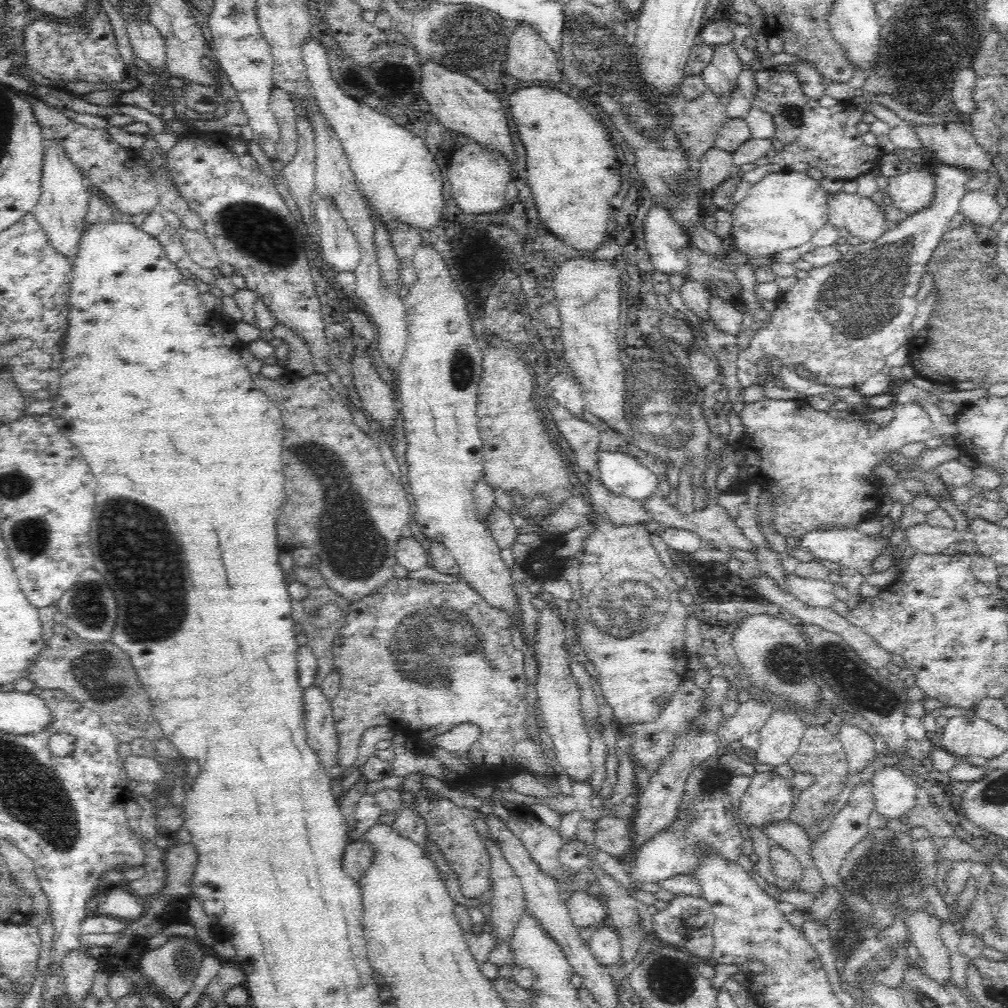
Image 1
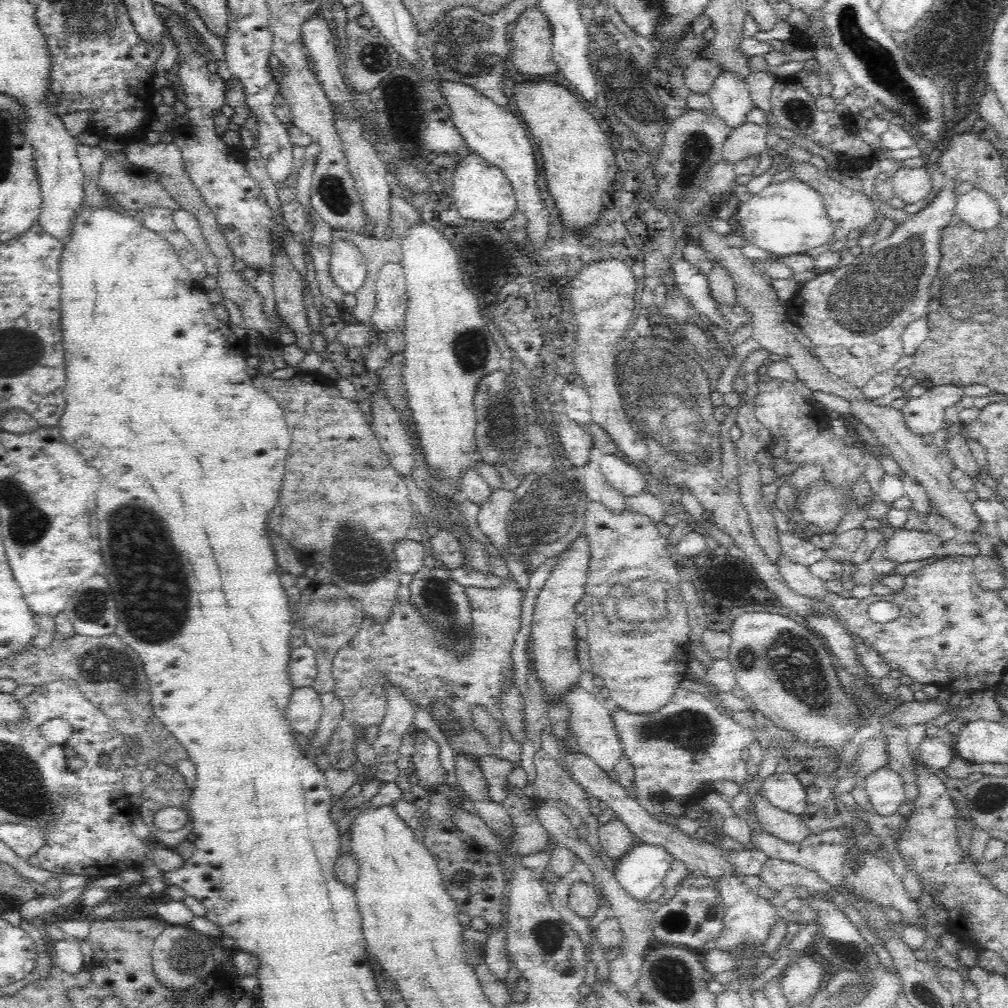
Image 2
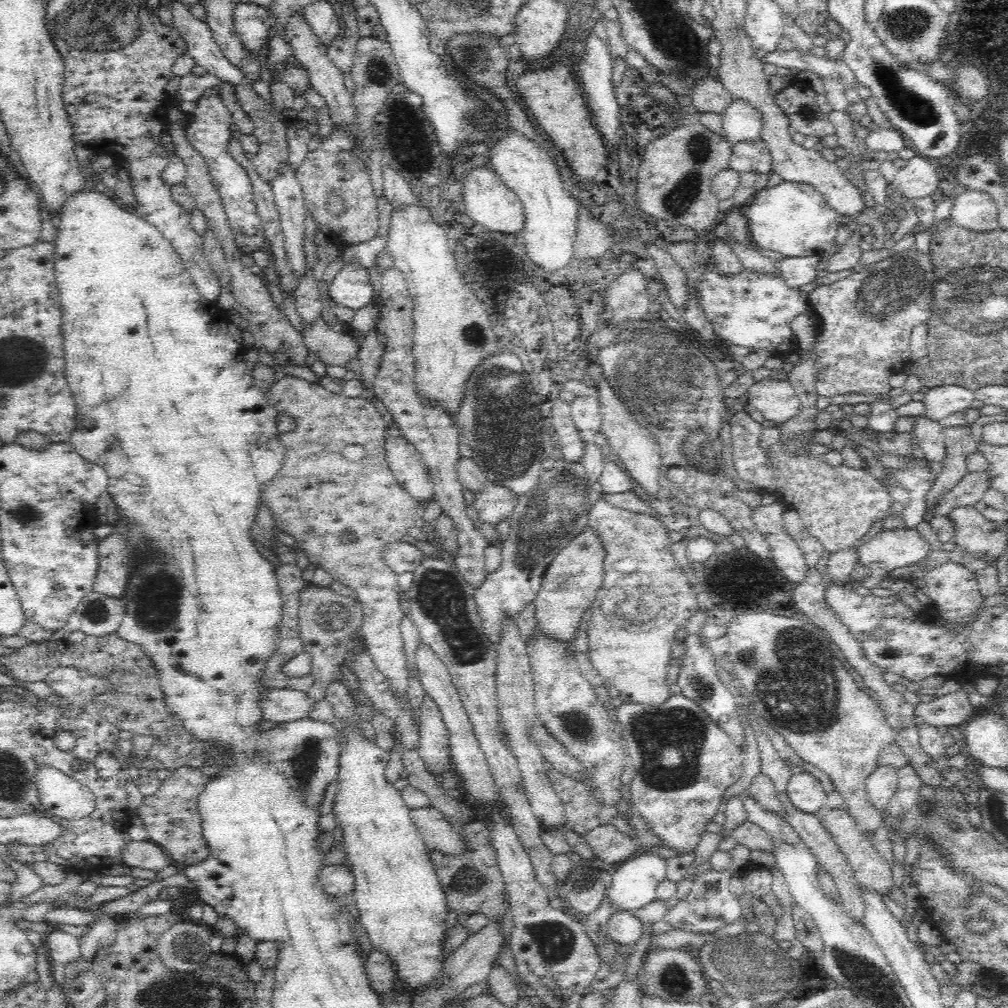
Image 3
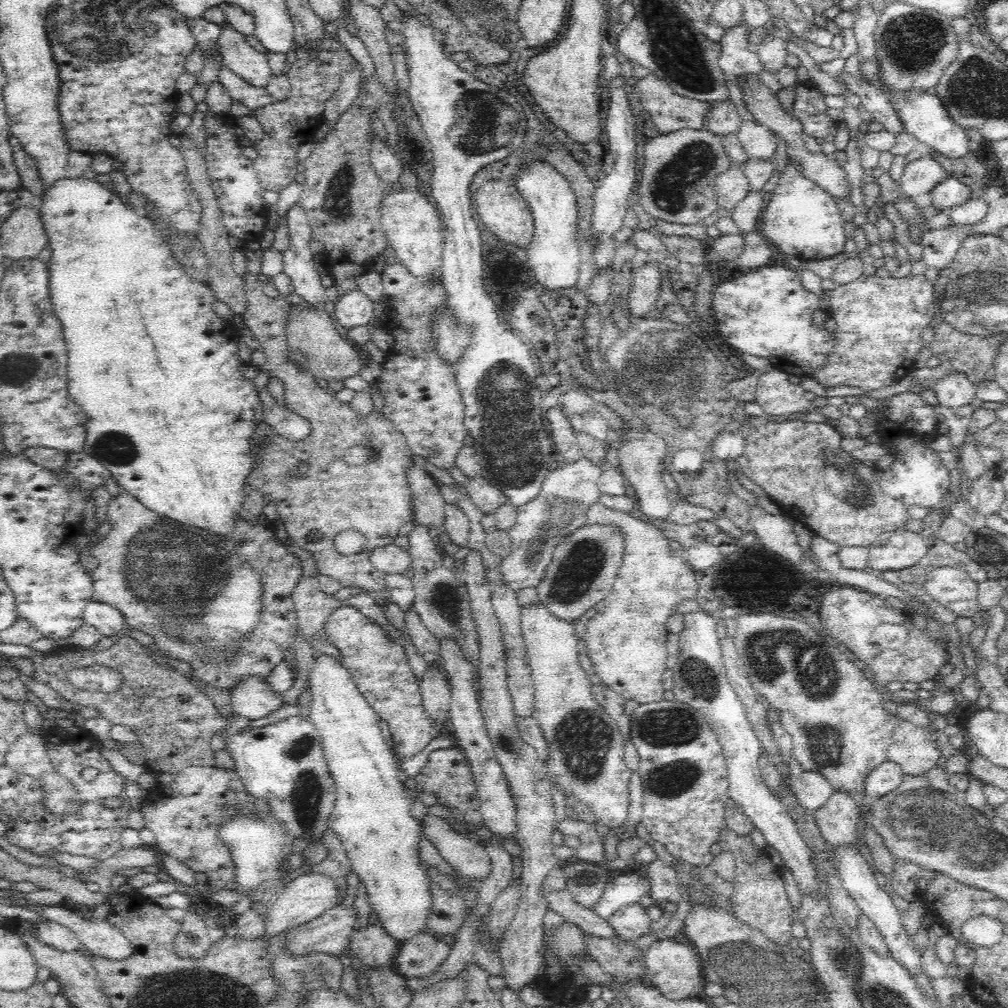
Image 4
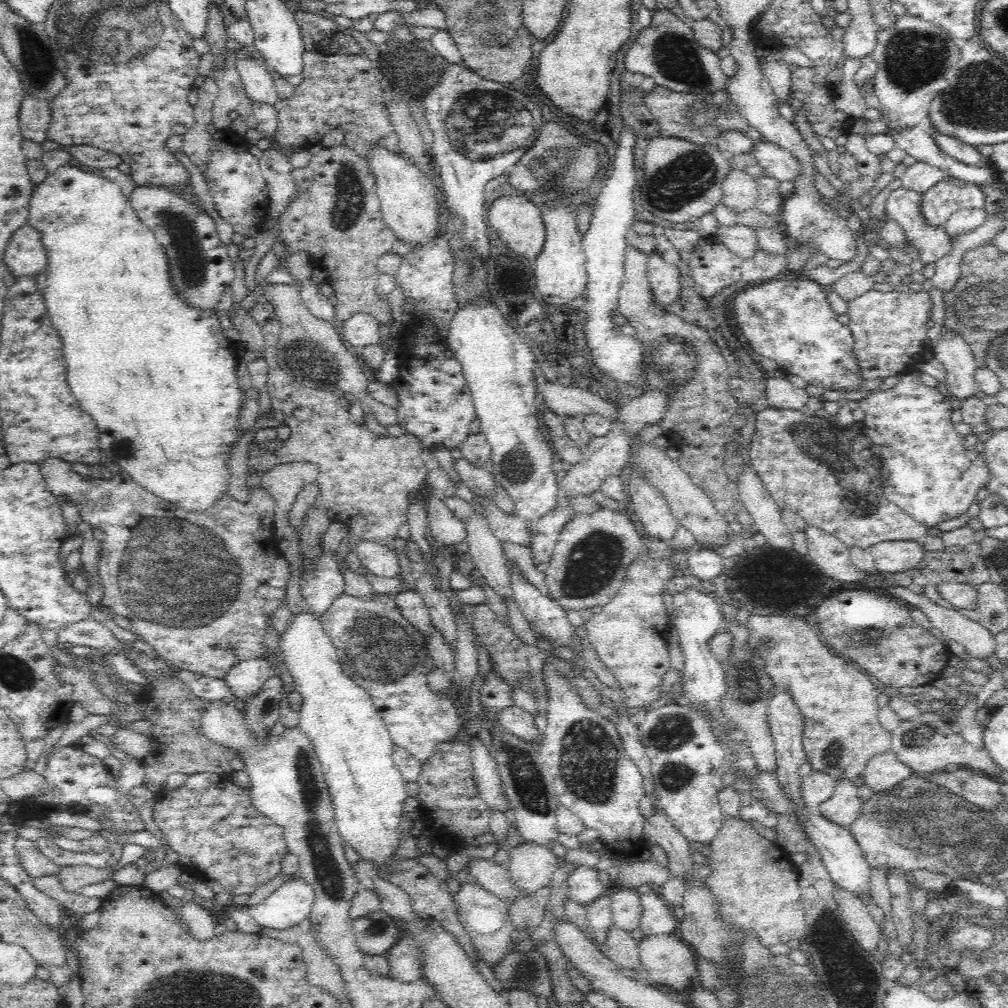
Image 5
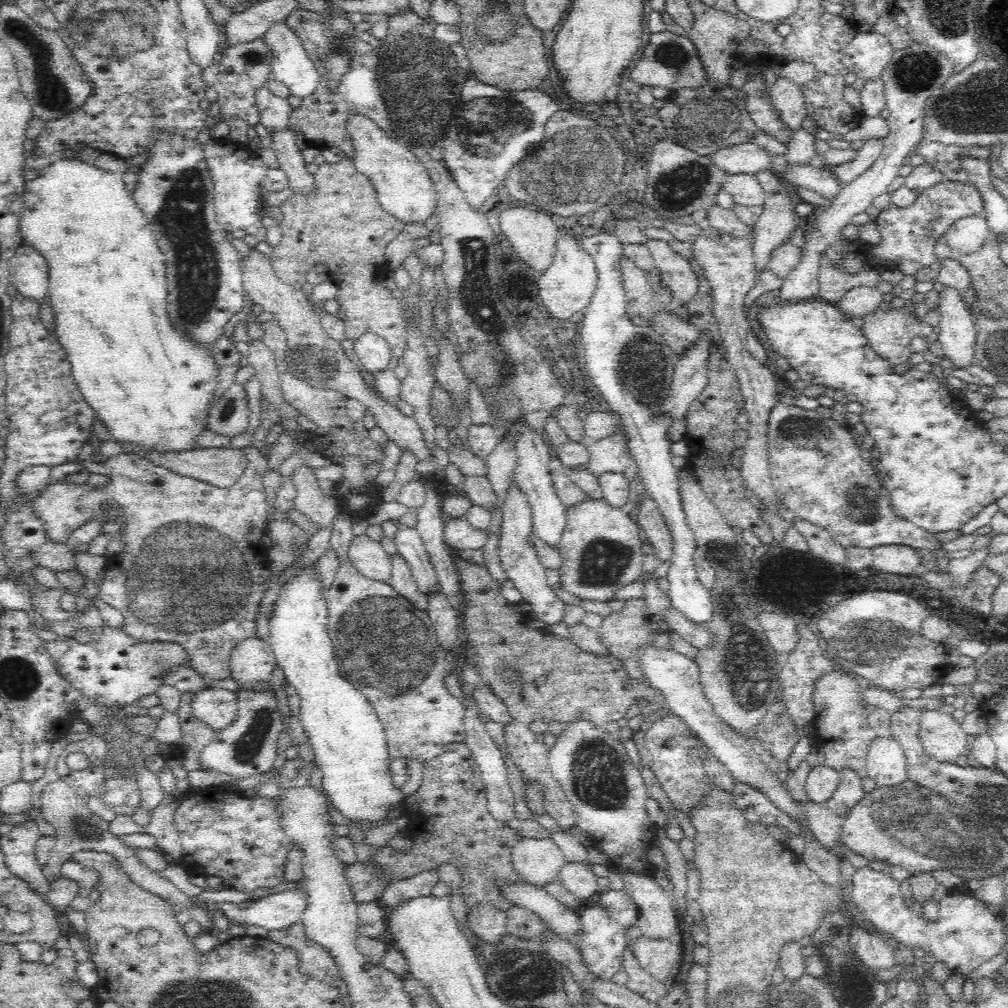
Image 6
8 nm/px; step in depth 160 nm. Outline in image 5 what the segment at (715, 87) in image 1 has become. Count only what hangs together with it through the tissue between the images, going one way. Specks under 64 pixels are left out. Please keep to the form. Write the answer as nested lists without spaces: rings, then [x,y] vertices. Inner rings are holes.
[[[770,142],[756,143],[752,156],[760,163],[766,175],[774,178],[778,183],[795,183],[804,174],[796,157]]]

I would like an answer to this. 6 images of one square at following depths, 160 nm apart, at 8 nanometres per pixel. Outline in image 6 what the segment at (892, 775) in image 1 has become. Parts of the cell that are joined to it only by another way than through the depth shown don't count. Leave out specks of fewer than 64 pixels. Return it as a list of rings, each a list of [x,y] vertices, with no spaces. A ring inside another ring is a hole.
[[[876,736],[868,746],[865,768],[876,787],[897,786],[907,780],[904,749],[892,736]]]

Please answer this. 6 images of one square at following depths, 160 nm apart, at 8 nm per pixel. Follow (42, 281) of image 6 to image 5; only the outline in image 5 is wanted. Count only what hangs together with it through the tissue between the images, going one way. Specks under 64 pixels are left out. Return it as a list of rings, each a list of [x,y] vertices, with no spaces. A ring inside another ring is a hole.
[[[28,224],[16,229],[4,251],[8,272],[18,280],[36,280],[47,267],[47,256],[40,233]]]

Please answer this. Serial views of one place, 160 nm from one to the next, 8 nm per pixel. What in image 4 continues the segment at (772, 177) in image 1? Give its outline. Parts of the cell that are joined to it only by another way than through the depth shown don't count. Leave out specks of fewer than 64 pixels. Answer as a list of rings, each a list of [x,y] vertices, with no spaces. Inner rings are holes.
[[[788,160],[779,184],[768,202],[759,233],[775,246],[779,255],[793,255],[803,260],[824,260],[846,251],[846,237],[842,212],[818,184],[810,181],[798,161]]]

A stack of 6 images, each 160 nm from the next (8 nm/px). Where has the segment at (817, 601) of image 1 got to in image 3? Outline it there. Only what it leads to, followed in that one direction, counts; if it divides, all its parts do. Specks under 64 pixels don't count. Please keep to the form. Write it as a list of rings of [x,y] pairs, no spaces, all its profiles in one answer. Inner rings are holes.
[[[780,501],[768,506],[760,505],[753,509],[751,520],[768,543],[774,564],[797,585],[804,578],[807,568],[802,550],[785,529],[785,510],[786,504]]]

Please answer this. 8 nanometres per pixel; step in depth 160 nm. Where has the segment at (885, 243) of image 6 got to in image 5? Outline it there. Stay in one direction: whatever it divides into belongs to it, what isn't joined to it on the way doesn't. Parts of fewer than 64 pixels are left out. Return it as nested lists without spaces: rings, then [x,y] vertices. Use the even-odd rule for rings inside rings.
[[[946,178],[921,195],[921,216],[933,228],[944,228],[952,214],[960,210],[982,210],[984,193],[974,184]]]

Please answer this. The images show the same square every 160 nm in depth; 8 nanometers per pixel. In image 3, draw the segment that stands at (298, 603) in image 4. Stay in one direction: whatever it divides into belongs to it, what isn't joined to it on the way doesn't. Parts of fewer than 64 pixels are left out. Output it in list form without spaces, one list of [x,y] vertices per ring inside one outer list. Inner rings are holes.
[[[308,583],[302,587],[299,594],[299,608],[297,612],[297,620],[299,627],[299,636],[303,645],[302,652],[310,656],[310,676],[314,677],[314,684],[312,690],[308,691],[306,695],[310,697],[312,704],[320,702],[326,698],[330,698],[327,687],[335,681],[334,672],[339,664],[344,664],[344,658],[347,655],[348,640],[358,631],[361,631],[363,624],[363,612],[361,604],[354,601],[351,597],[339,595],[331,588],[322,589],[319,586]]]

